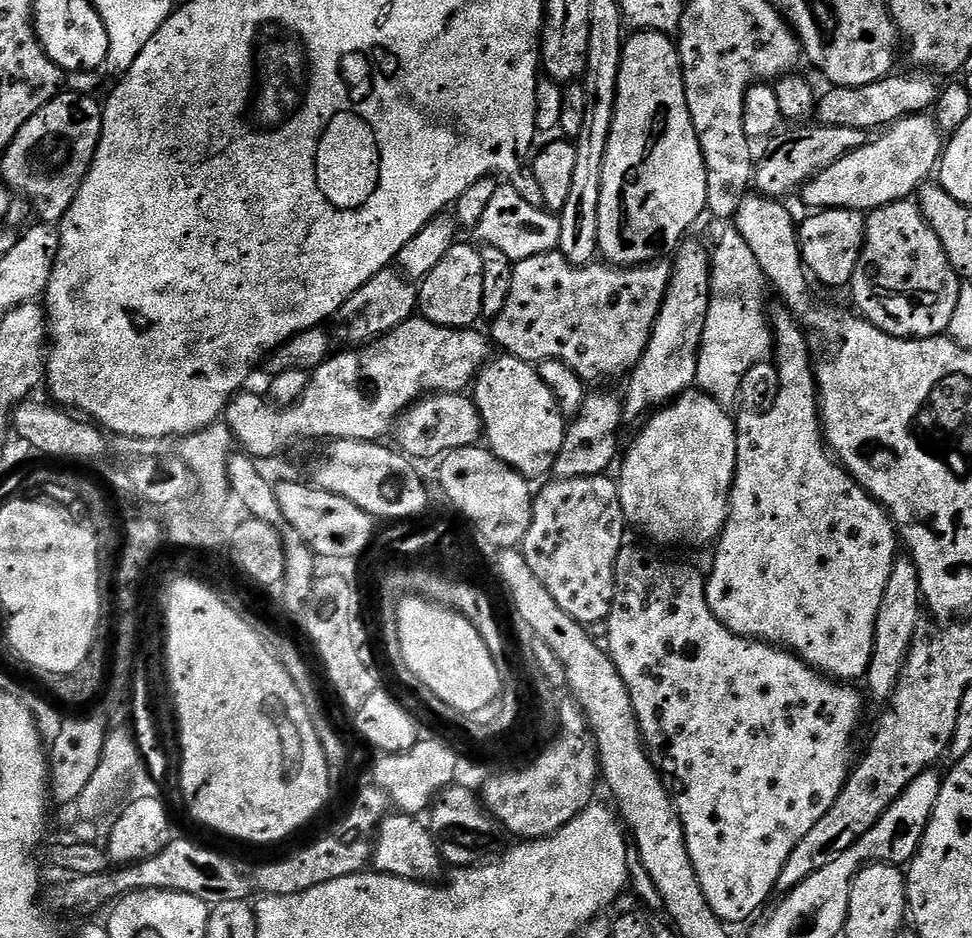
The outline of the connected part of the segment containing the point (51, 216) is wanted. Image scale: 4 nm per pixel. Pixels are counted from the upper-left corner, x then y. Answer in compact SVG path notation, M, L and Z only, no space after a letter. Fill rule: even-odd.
M61 91L38 114L34 114L18 130L14 142L2 153L4 172L2 178L13 193L24 196L32 203L32 211L45 224L59 225L61 218L70 210L82 182L92 165L94 154L98 150L98 142L102 134L104 110L101 101L92 96L83 96L80 92Z

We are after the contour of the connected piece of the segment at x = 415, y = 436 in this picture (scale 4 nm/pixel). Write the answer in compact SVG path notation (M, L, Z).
M437 392L417 400L405 410L394 428L399 451L416 462L436 462L454 450L477 447L483 435L484 423L476 401L464 392Z

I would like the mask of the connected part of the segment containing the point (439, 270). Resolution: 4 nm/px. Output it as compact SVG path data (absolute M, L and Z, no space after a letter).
M457 242L453 248L446 250L446 258L442 258L442 262L438 262L438 266L434 266L434 270L430 270L430 274L425 276L418 284L418 312L423 319L434 322L443 328L472 328L475 325L476 319L481 319L482 316L482 258L480 257L480 248L464 244L464 242Z

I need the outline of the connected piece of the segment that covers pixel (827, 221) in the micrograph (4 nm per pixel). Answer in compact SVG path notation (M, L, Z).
M826 208L813 211L799 225L800 256L805 269L824 284L832 288L851 285L852 275L860 261L860 251L864 248L865 213L845 208Z

